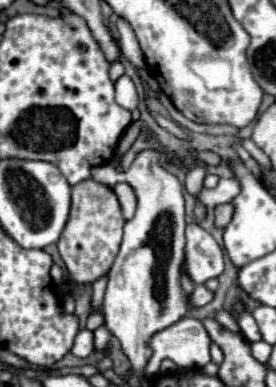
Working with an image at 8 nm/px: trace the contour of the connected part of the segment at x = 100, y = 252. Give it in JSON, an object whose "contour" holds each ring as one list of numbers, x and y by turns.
{"contour":[[90,178,72,188,70,220,58,240,58,250,66,264,66,270,70,272,68,280,72,284,92,284,112,268,122,242,124,224,126,220,122,218,118,198,108,186,98,184]]}

